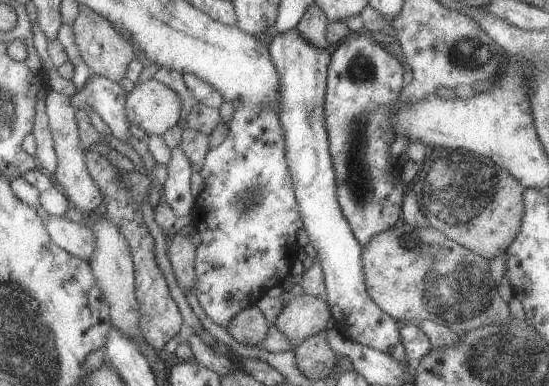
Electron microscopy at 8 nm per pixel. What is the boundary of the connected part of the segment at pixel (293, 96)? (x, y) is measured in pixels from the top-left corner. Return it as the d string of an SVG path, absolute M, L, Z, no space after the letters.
M299 28L288 32L273 34L268 45L272 58L279 68L281 76L281 95L283 102L279 112L280 120L287 136L287 157L295 182L295 191L300 203L300 210L305 222L304 230L310 238L310 243L318 252L317 258L322 263L328 292L327 302L331 306L336 328L342 330L354 342L368 345L376 350L391 354L399 361L412 363L407 358L407 350L401 335L401 324L391 314L388 314L368 292L363 263L363 244L356 238L351 222L344 214L339 201L339 176L335 169L331 153L331 142L326 120L325 100L329 83L329 70L332 62L332 49L323 49L308 40Z

